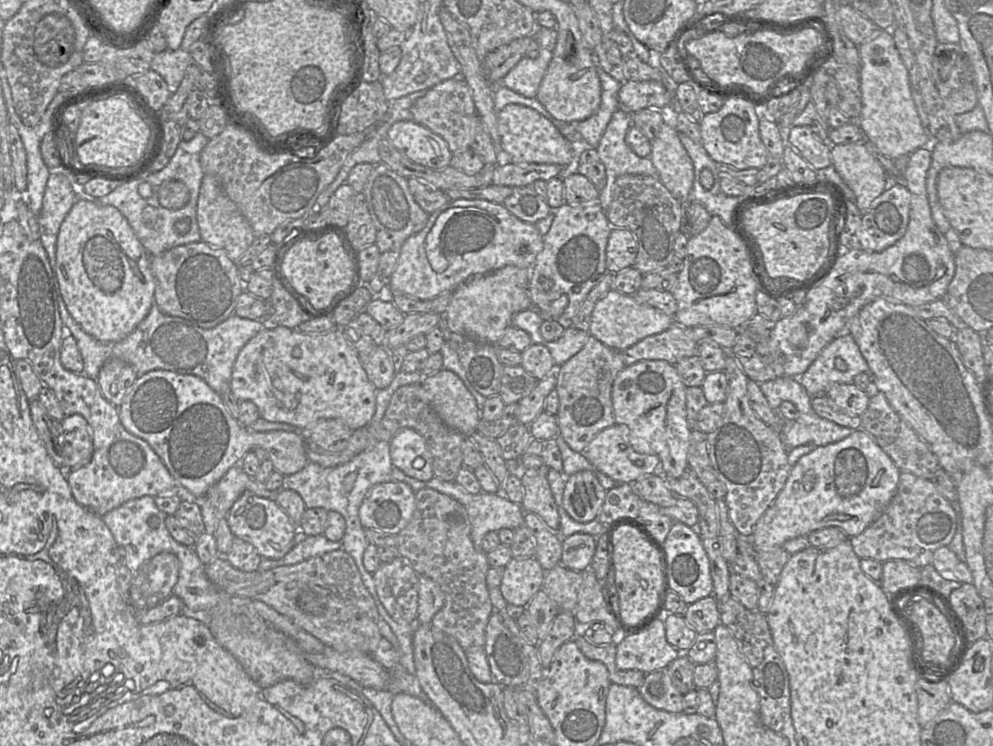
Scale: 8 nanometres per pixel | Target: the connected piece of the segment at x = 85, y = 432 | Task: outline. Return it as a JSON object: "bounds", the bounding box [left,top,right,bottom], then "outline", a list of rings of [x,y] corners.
{"bounds":[58,415,92,469],"outline":[[[68,415],[59,421],[58,451],[62,457],[62,469],[76,469],[91,460],[92,433],[87,421],[81,415]]]}

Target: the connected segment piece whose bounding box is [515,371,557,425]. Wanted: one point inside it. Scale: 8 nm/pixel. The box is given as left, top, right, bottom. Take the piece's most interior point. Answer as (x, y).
(528, 408)

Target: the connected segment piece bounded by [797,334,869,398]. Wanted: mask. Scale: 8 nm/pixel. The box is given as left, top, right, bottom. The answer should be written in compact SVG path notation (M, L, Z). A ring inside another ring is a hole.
M851 334L835 338L798 377L811 398L826 396L831 386L850 384L855 375L869 370Z

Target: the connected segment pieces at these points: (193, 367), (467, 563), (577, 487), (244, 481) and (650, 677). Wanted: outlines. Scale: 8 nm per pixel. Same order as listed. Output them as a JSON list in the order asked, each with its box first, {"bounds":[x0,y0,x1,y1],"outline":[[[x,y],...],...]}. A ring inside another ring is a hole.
[{"bounds":[58,295,264,394],"outline":[[[60,295],[58,307],[66,335],[71,335],[77,342],[84,363],[82,374],[96,379],[106,360],[119,358],[129,363],[139,376],[153,370],[194,375],[203,379],[219,394],[231,392],[230,382],[238,353],[252,337],[264,329],[262,321],[237,315],[231,315],[213,328],[202,328],[186,319],[163,313],[154,305],[125,339],[116,343],[103,343],[87,334],[71,317]]]},{"bounds":[397,488,494,650],"outline":[[[431,488],[415,492],[415,510],[408,525],[397,535],[397,549],[419,576],[433,580],[444,595],[442,608],[431,625],[453,637],[466,650],[484,647],[485,633],[494,607],[486,584],[490,566],[486,553],[477,552],[465,508],[454,498]]]},{"bounds":[561,471,606,523],"outline":[[[580,471],[566,477],[561,506],[573,520],[584,523],[597,518],[606,490],[591,471]]]},{"bounds":[196,466,254,534],"outline":[[[233,466],[218,482],[208,489],[205,495],[196,498],[196,502],[201,508],[206,533],[212,534],[215,531],[216,524],[220,520],[226,519],[229,509],[244,491],[249,490],[248,485],[252,480],[254,479],[248,476],[240,466]]]},{"bounds":[637,669,683,712],"outline":[[[666,669],[645,674],[643,683],[637,688],[642,698],[656,709],[683,712],[683,695],[673,685]]]}]

